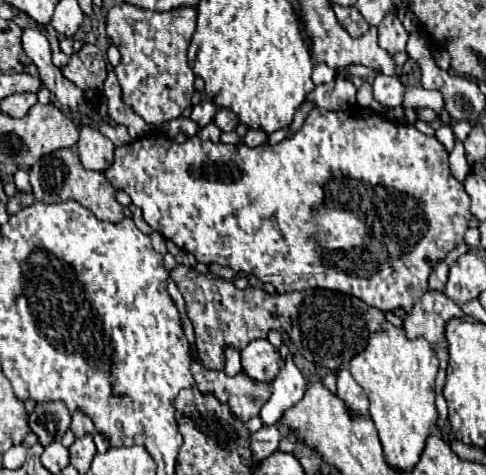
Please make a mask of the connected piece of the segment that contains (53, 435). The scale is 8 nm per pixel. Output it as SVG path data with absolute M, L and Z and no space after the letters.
M60 400L50 404L38 404L28 418L30 430L38 436L38 442L46 448L52 442L60 442L70 428L70 410Z

